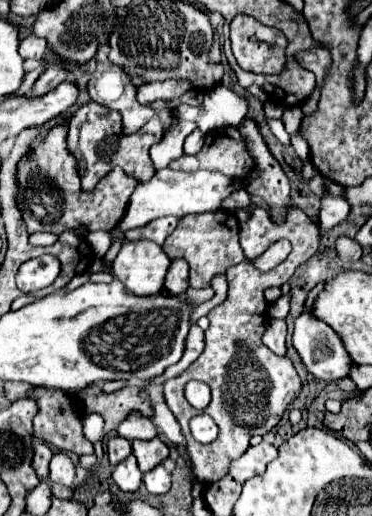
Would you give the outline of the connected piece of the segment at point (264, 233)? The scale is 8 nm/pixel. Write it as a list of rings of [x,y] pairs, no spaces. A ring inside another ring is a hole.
[[[257,207],[251,219],[241,225],[241,247],[245,251],[247,261],[229,267],[225,273],[229,293],[227,299],[215,309],[211,309],[207,315],[211,325],[205,331],[203,353],[179,377],[163,383],[165,401],[181,425],[181,431],[187,439],[187,451],[191,457],[193,471],[203,483],[215,483],[223,479],[231,461],[239,459],[239,455],[247,451],[249,437],[269,433],[281,421],[281,415],[285,413],[287,405],[293,403],[301,391],[301,379],[293,363],[289,359],[281,359],[261,343],[267,323],[267,301],[263,291],[273,285],[281,287],[285,281],[291,279],[291,275],[301,263],[305,263],[317,253],[319,229],[299,207],[287,207],[287,219],[283,223],[275,223],[271,215],[267,215],[267,209]],[[277,239],[289,239],[293,245],[291,255],[281,265],[277,265],[269,273],[261,273],[253,265],[249,265],[249,259],[261,255]],[[191,379],[203,381],[211,387],[211,403],[207,405],[205,413],[211,415],[217,423],[219,437],[209,445],[197,443],[189,431],[189,419],[197,415],[197,409],[187,403],[183,389]]]

